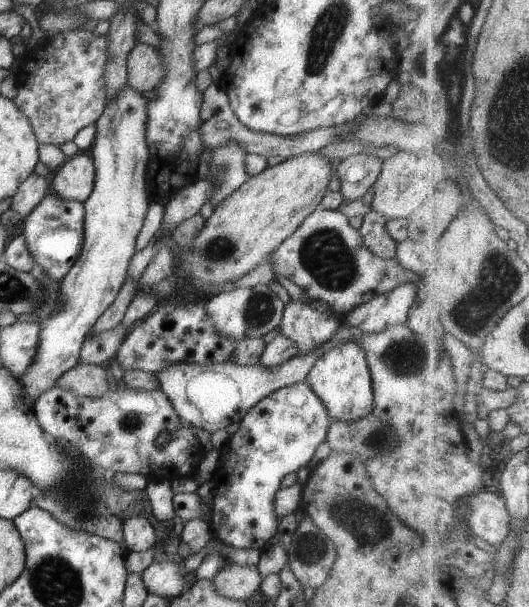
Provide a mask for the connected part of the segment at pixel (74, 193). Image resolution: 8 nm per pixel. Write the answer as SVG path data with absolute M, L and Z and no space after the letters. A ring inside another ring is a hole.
M75 154L67 158L55 172L51 188L63 198L83 203L93 190L93 180L95 180L95 166L91 157Z

